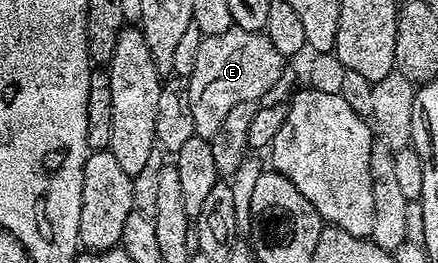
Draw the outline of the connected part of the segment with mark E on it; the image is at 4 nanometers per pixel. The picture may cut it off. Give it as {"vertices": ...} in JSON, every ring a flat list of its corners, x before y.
{"vertices":[[233,27,225,31,225,35,204,37,197,49,197,67,193,67,193,75,187,82,189,99,193,103,195,135,208,139,217,135,232,107,237,107,237,103,263,99,284,70,285,59,281,51,269,43,266,32,254,33]]}

